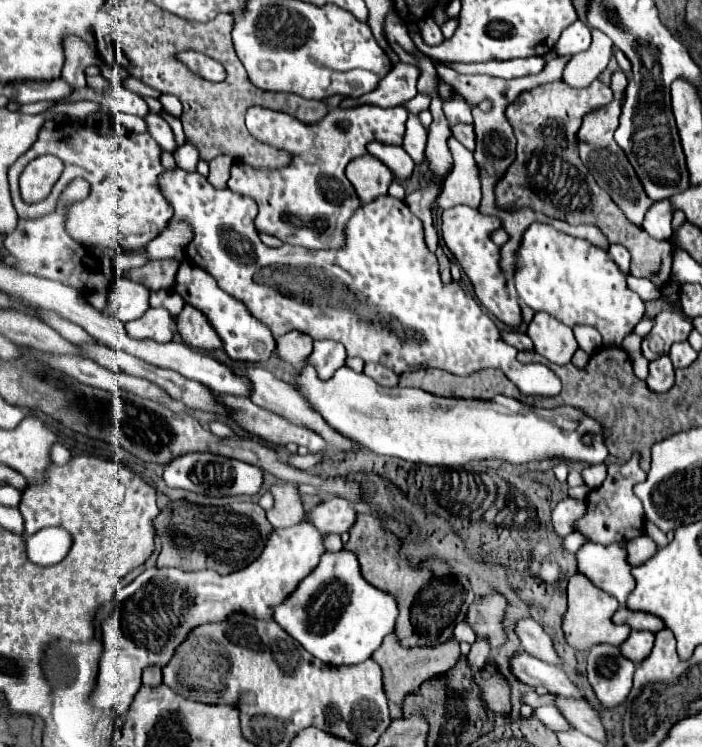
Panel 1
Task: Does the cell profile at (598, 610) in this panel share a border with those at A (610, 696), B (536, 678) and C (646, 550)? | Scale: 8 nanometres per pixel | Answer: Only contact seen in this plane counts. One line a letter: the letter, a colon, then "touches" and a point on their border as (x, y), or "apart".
A: touches (603, 643)
B: apart
C: apart

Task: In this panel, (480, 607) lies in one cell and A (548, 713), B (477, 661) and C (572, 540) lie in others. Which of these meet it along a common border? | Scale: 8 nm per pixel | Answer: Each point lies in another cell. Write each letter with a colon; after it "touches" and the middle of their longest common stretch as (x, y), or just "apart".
A: apart
B: touches (487, 640)
C: apart

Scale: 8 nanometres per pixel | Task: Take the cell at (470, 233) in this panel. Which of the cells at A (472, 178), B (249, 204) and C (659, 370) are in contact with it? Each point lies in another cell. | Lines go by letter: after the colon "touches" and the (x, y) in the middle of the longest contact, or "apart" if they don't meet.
A: touches (461, 204)
B: touches (483, 306)
C: apart

